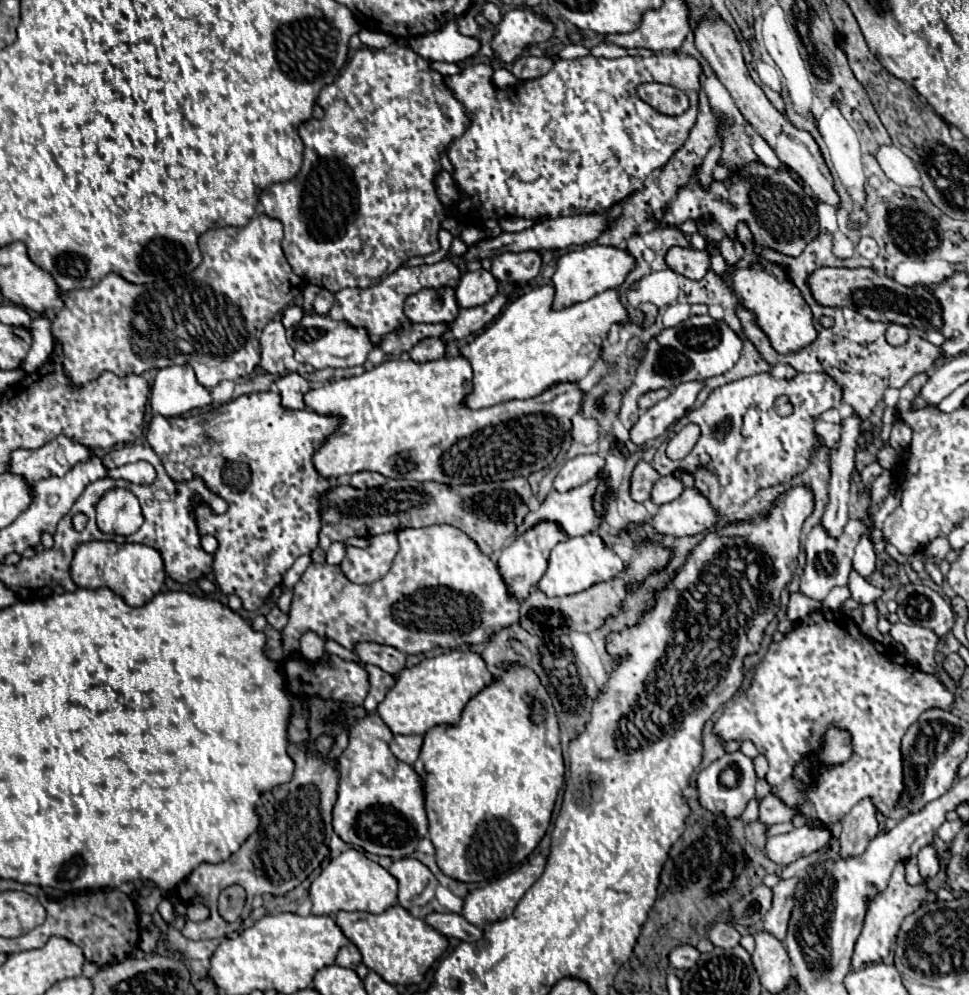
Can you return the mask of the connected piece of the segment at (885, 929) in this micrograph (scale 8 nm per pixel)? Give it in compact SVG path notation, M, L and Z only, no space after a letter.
M900 860L892 872L892 878L886 886L884 892L868 898L868 910L866 910L866 918L864 918L864 928L862 928L862 934L856 942L856 948L854 948L854 958L852 958L852 968L858 970L866 964L872 964L872 962L882 962L888 954L890 954L890 948L892 944L896 942L896 934L900 930L900 924L902 920L912 914L922 902L924 898L928 896L928 886L926 882L922 880L920 884L912 886L906 882L906 866L904 866L904 860Z

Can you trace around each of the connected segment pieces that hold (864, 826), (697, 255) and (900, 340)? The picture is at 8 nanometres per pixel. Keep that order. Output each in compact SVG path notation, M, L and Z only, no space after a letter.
M866 798L858 802L846 814L842 820L842 832L840 832L840 858L854 858L862 856L868 842L880 832L878 820L876 820L876 810L874 804Z
M670 248L666 254L666 264L690 280L702 280L710 270L710 252L694 248Z
M890 324L888 330L886 330L886 340L892 344L892 346L900 346L908 340L908 328L906 326L900 326L900 324Z

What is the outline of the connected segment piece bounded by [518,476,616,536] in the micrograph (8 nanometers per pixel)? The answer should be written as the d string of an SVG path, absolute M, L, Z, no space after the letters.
M596 476L596 478L588 480L586 484L574 488L574 490L562 492L562 494L556 492L556 490L552 490L552 492L548 494L548 498L540 504L538 510L528 512L528 516L526 516L526 520L522 522L522 526L518 526L518 532L524 532L526 528L534 526L534 522L540 522L540 520L554 520L554 522L558 522L568 536L584 536L584 534L596 532L596 530L602 526L602 522L604 522L604 516L596 516L596 512L594 512L594 498L596 498L596 490L598 490L600 484L606 486L606 492L604 492L604 498L602 498L602 508L608 510L610 502L616 498L616 492L614 492L612 482L610 482L608 476L606 476L606 478L598 478L598 476Z

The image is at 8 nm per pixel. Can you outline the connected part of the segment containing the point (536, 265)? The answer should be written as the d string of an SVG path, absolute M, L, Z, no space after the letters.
M526 250L526 252L506 252L494 258L492 262L492 274L500 284L508 282L530 282L532 278L538 276L542 264L542 256L536 250Z

